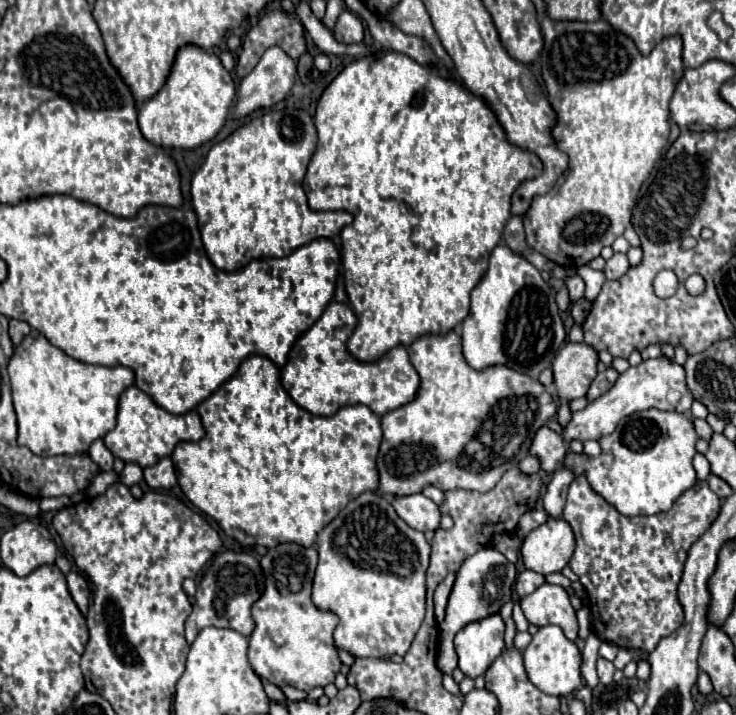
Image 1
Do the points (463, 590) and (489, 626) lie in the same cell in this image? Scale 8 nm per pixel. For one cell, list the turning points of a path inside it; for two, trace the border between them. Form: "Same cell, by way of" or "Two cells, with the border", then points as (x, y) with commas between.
Two cells, with the border (454, 645), (456, 633), (462, 627), (472, 623), (472, 621), (478, 621), (478, 619), (483, 619), (500, 612)

